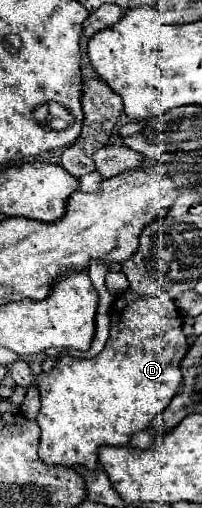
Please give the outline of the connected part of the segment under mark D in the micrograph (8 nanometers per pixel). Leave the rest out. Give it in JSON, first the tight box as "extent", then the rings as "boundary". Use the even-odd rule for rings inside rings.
{"extent":[37,290,185,470],"boundary":[[[131,290],[119,294],[111,308],[111,334],[101,354],[89,360],[63,356],[51,372],[39,372],[37,376],[37,388],[41,392],[41,408],[37,414],[41,428],[39,458],[47,464],[83,464],[89,470],[95,470],[101,444],[127,446],[133,434],[145,430],[151,424],[151,418],[159,416],[171,404],[175,390],[179,390],[179,380],[183,380],[179,364],[185,352],[183,316],[173,300],[165,296],[139,296]]]}

